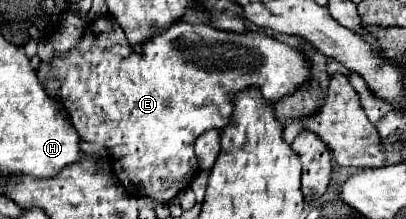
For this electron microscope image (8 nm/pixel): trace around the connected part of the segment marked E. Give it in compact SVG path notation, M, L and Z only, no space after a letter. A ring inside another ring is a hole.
M112 17L106 21L106 27L112 23L112 31L96 33L96 29L88 29L76 49L66 55L54 55L52 65L42 63L38 77L62 79L60 103L68 111L80 139L100 143L112 153L112 169L134 197L170 201L190 185L190 179L198 171L194 141L208 129L222 131L232 123L232 95L254 87L260 89L262 97L274 107L280 99L292 95L310 79L310 61L298 47L290 47L260 31L230 33L208 25L180 21L154 35L146 45L132 47L128 39L124 39L124 31L118 23Z

